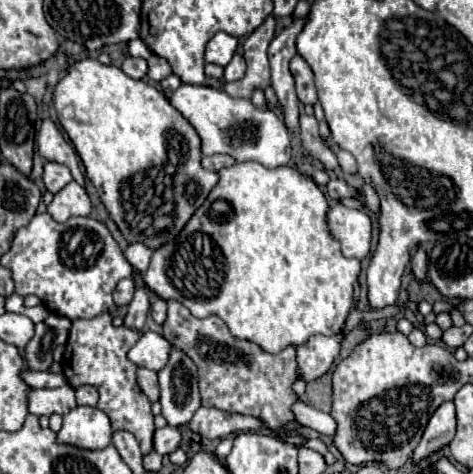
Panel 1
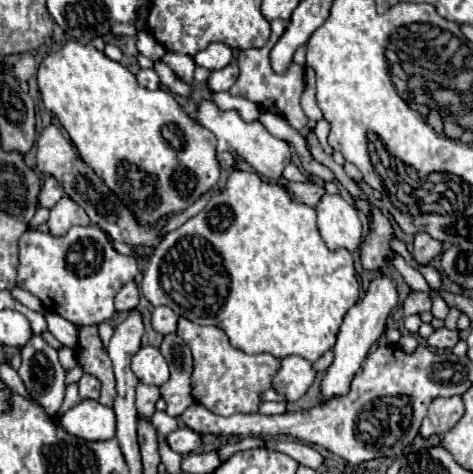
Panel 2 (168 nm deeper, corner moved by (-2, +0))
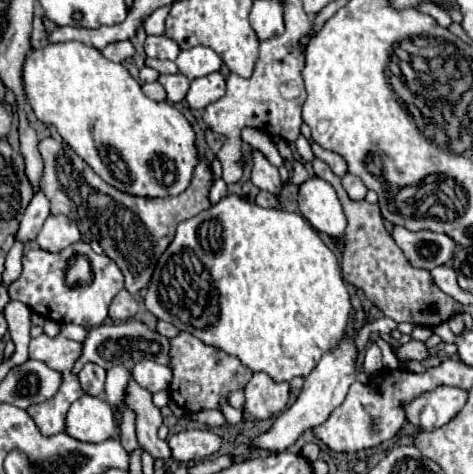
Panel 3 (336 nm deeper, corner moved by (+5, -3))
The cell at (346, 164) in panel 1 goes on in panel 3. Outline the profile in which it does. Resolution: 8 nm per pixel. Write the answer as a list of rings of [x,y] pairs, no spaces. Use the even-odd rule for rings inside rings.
[[[347,173],[347,175],[341,179],[341,183],[343,183],[343,187],[345,187],[345,191],[347,191],[347,195],[349,195],[351,199],[365,199],[367,187],[363,185],[363,181],[361,181],[359,177]]]

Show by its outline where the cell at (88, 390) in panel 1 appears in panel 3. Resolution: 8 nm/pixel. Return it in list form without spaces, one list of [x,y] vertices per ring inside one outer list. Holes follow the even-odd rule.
[[[87,363],[87,365],[81,369],[81,373],[79,373],[79,383],[81,383],[81,389],[83,389],[87,395],[99,397],[99,395],[103,393],[105,369],[99,367],[99,365]]]

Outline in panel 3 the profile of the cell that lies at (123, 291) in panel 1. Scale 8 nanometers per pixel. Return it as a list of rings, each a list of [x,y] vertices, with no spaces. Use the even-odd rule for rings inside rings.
[[[121,289],[121,293],[117,293],[117,297],[109,305],[109,317],[115,321],[127,321],[137,313],[137,307],[139,305],[135,297],[127,289]]]

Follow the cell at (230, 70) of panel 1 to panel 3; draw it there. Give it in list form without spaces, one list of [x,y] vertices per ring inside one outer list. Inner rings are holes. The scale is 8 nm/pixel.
[[[215,71],[205,77],[193,79],[185,99],[191,109],[205,109],[209,103],[217,101],[223,95],[225,95],[225,77],[219,71]]]

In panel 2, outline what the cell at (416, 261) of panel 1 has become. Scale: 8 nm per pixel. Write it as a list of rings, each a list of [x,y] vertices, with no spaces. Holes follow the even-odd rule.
[[[418,232],[414,236],[414,250],[412,250],[412,256],[420,262],[420,264],[428,264],[432,262],[436,256],[442,254],[442,242],[432,238],[430,234],[426,232]]]

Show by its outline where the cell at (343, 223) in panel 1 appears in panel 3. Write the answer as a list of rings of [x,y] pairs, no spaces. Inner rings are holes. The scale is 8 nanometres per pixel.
[[[313,175],[305,183],[301,183],[299,209],[301,209],[301,215],[319,233],[325,233],[337,241],[345,235],[347,217],[335,195],[335,189],[321,177]]]

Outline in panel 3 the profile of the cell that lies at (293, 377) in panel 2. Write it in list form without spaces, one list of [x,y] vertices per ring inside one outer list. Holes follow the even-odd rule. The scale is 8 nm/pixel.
[[[255,373],[245,387],[245,421],[269,419],[287,407],[291,385],[275,383],[267,373]]]

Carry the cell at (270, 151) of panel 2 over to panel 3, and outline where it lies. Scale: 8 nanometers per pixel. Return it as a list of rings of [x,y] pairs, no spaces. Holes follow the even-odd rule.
[[[251,151],[253,169],[251,169],[251,183],[263,191],[279,193],[283,181],[279,179],[279,169],[269,163],[269,159],[261,151]]]

